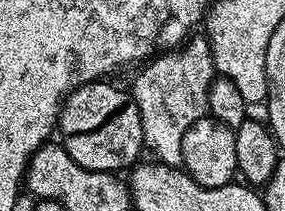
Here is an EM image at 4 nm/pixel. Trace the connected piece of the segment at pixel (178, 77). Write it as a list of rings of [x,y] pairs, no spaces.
[[[193,34],[180,50],[155,56],[139,71],[141,72],[134,81],[134,87],[132,86],[132,94],[137,103],[137,108],[140,109],[143,144],[148,151],[153,151],[155,154],[153,156],[159,162],[167,167],[179,168],[182,164],[184,133],[196,121],[205,118],[209,110],[207,97],[216,77],[216,68],[209,40],[203,34]]]

